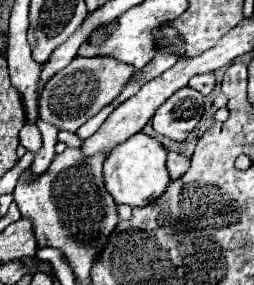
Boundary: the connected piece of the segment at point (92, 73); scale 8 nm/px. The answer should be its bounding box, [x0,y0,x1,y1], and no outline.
[40,57,134,133]

